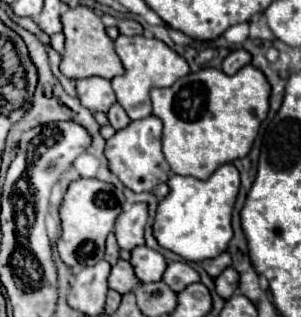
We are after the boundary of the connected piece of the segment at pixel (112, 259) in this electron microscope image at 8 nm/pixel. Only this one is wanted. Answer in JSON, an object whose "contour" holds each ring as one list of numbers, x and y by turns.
{"contour":[[110,234,108,240,106,240,106,260,108,260,110,264,116,264,118,258,120,258,120,248,118,248,118,244,116,244,116,236]]}

